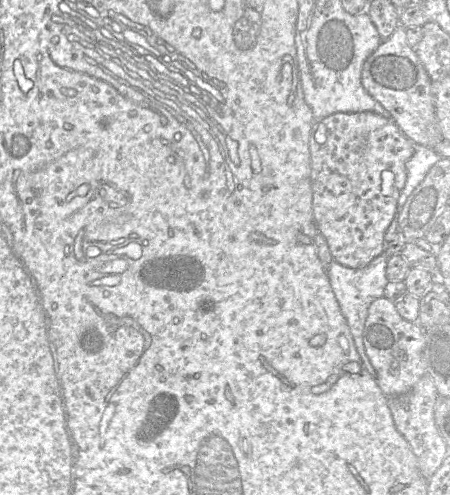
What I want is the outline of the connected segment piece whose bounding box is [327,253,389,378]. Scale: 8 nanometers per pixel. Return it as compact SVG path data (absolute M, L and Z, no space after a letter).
M382 253L369 264L358 269L346 267L333 260L327 268L327 276L331 288L338 301L340 310L347 321L357 352L366 369L375 378L376 371L365 351L363 332L371 303L380 297L384 297L385 287L389 282L386 276L387 259L386 255Z

